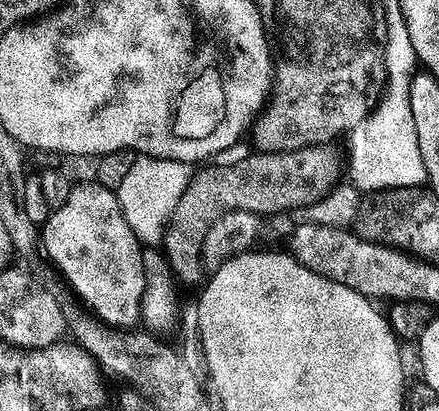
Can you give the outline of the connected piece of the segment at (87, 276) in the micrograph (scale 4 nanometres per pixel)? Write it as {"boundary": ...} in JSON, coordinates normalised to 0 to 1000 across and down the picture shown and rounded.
{"boundary":[[[205,436],[189,450],[162,457],[146,504],[121,511],[91,557],[91,606],[114,623],[114,635],[141,662],[141,674],[169,701],[169,713],[198,742],[203,759],[241,796],[287,805],[317,788],[321,727],[330,708],[330,659],[323,652],[319,591],[305,579],[301,552],[269,501],[269,474],[257,460],[239,460],[221,438]]]}

